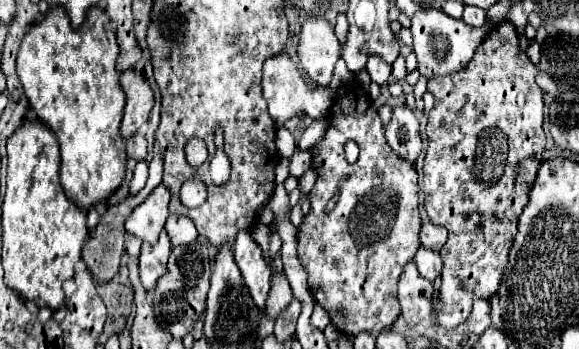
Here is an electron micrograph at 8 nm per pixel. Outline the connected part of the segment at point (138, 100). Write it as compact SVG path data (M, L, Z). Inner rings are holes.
M134 69L124 71L120 75L120 85L126 93L126 107L120 133L124 139L128 139L148 121L148 115L154 107L154 93L146 83L144 75L134 73Z

